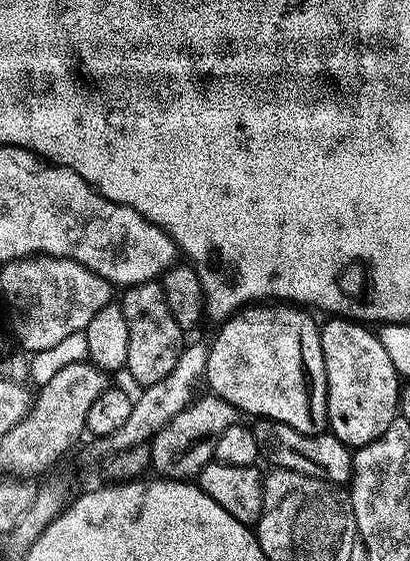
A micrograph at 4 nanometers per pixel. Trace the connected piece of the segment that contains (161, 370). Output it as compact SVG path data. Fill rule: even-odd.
M159 281L127 287L121 294L118 303L128 321L128 360L124 368L138 387L145 388L159 383L172 372L184 346L184 331L173 320Z

